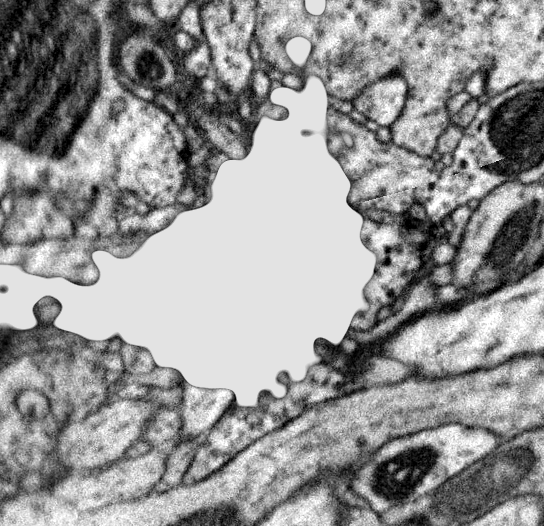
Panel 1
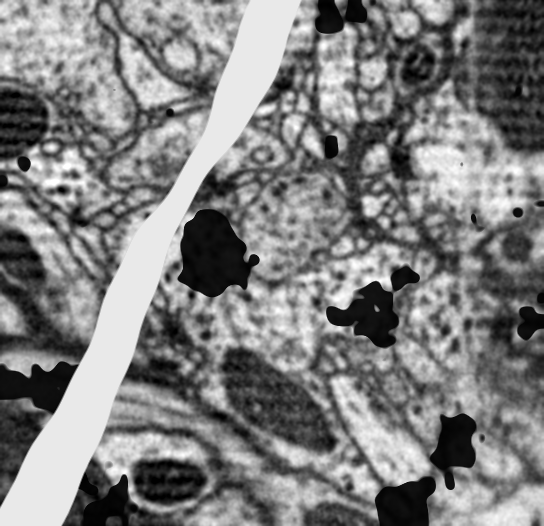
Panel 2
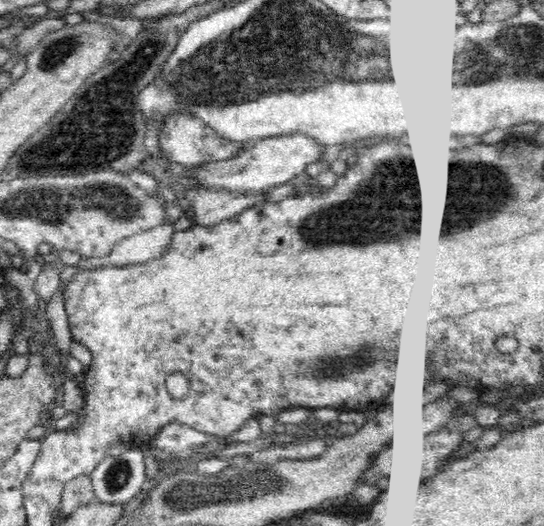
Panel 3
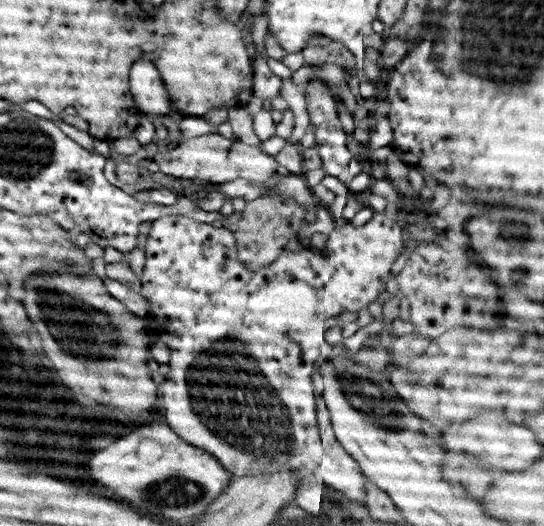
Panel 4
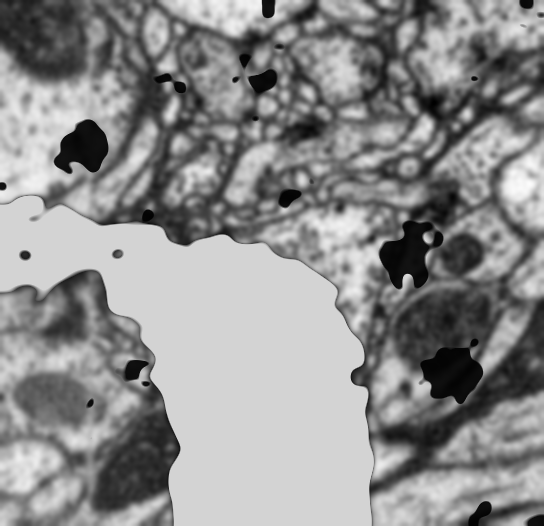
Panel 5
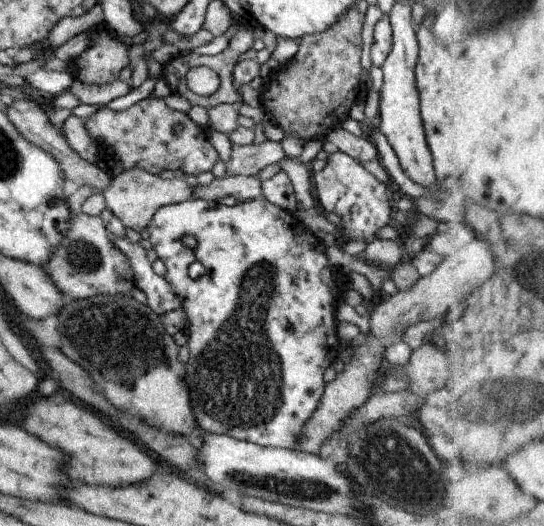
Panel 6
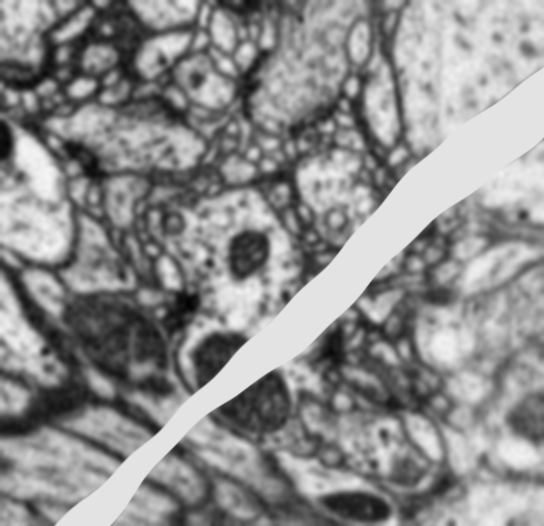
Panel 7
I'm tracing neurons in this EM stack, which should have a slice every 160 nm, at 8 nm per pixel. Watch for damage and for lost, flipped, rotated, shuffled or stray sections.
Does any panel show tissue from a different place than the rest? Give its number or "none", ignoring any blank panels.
3

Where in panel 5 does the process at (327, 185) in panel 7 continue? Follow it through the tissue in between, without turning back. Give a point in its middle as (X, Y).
(199, 178)

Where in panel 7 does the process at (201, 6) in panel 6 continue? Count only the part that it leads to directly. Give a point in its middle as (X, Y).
(153, 57)

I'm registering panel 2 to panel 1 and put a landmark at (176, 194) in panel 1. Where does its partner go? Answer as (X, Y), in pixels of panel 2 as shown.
(398, 207)

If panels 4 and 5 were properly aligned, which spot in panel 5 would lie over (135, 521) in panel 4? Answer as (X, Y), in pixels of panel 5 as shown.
(406, 504)

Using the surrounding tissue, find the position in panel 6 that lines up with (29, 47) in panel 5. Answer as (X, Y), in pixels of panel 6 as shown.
(514, 47)

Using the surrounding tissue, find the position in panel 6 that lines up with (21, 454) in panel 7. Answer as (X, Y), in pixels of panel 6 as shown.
(36, 471)

